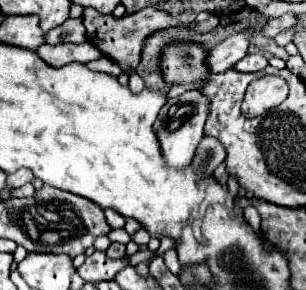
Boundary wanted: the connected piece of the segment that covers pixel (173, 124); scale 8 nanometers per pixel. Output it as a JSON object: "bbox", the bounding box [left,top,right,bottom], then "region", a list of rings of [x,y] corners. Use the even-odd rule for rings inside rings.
{"bbox":[154,89,210,169],"region":[[[200,89],[186,91],[166,103],[166,107],[160,111],[160,117],[154,123],[154,131],[158,133],[162,155],[170,167],[184,169],[196,155],[196,147],[204,137],[204,123],[210,115],[210,99],[202,95]]]}

